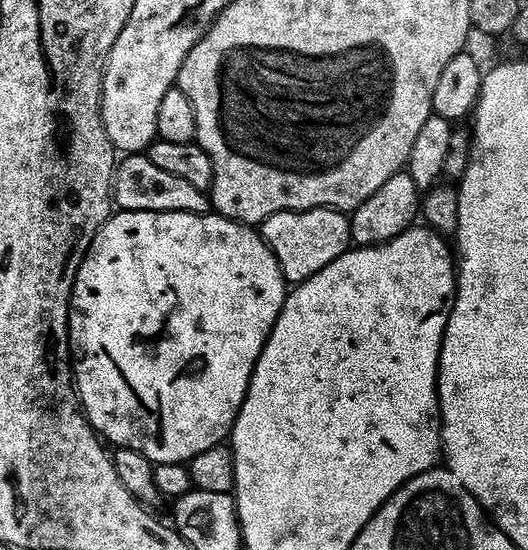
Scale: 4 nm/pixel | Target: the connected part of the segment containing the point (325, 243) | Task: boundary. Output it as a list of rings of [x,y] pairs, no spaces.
[[[315,207],[305,211],[279,211],[266,217],[258,227],[260,236],[274,253],[285,280],[295,285],[314,277],[318,269],[326,269],[334,257],[349,250],[352,224],[349,216],[333,207]]]

